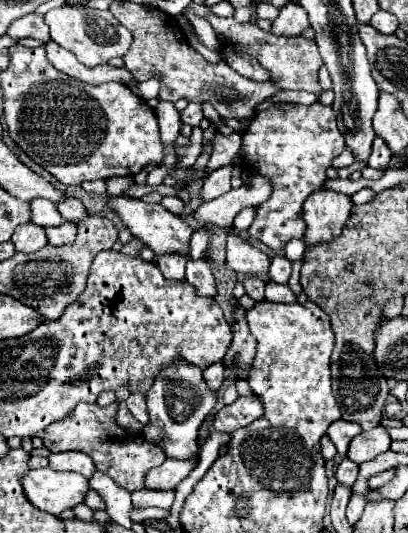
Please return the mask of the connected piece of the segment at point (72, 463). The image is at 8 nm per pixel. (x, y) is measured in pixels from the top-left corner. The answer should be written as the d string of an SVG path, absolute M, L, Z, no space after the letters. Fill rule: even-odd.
M82 451L54 453L48 459L50 459L50 467L54 471L76 471L76 473L84 475L86 479L90 479L92 473L96 471L96 465L92 463L92 459L88 459L88 455L84 455Z

